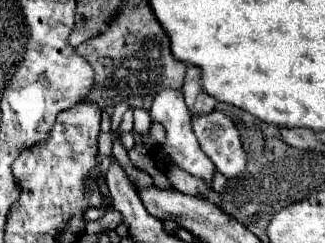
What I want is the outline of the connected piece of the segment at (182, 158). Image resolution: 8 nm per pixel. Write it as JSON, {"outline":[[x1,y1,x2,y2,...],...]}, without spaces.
{"outline":[[163,89,159,91,159,95,153,99,153,105,151,105,151,123,161,123,165,127,165,143,159,145,157,153,155,153,155,163,157,167,161,165,173,165,173,167,179,167,195,177,199,177,201,181,205,181,205,185,209,189,213,189,213,177,217,173,215,165,211,163,211,159,201,151,193,131,191,131,191,113,183,101,183,93,181,89]]}

